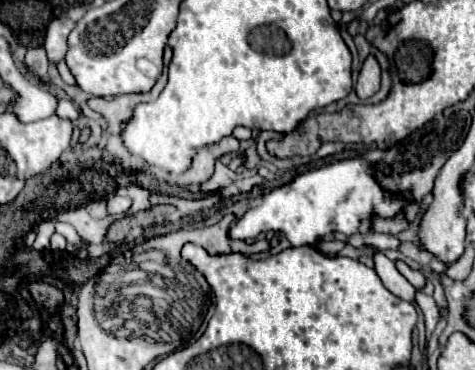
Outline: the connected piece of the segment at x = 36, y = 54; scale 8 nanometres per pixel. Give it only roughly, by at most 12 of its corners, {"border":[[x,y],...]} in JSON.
{"border":[[31,47],[25,63],[39,75],[49,71],[43,47]]}

